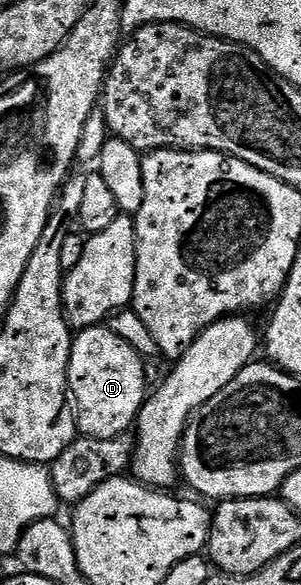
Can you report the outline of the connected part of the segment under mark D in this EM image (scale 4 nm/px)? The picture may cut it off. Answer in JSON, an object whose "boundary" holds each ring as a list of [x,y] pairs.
{"boundary":[[[107,327],[83,329],[74,336],[69,360],[69,392],[80,436],[115,439],[134,428],[147,396],[144,363],[142,354],[136,353]]]}

